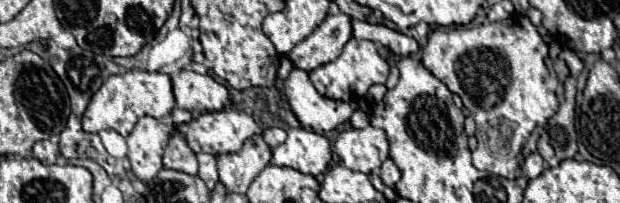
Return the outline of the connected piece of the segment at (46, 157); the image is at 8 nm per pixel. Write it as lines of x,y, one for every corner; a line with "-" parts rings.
38,141
34,145
32,153
44,165
52,165
52,163
56,163
56,157
58,157
58,145
52,143
52,141

